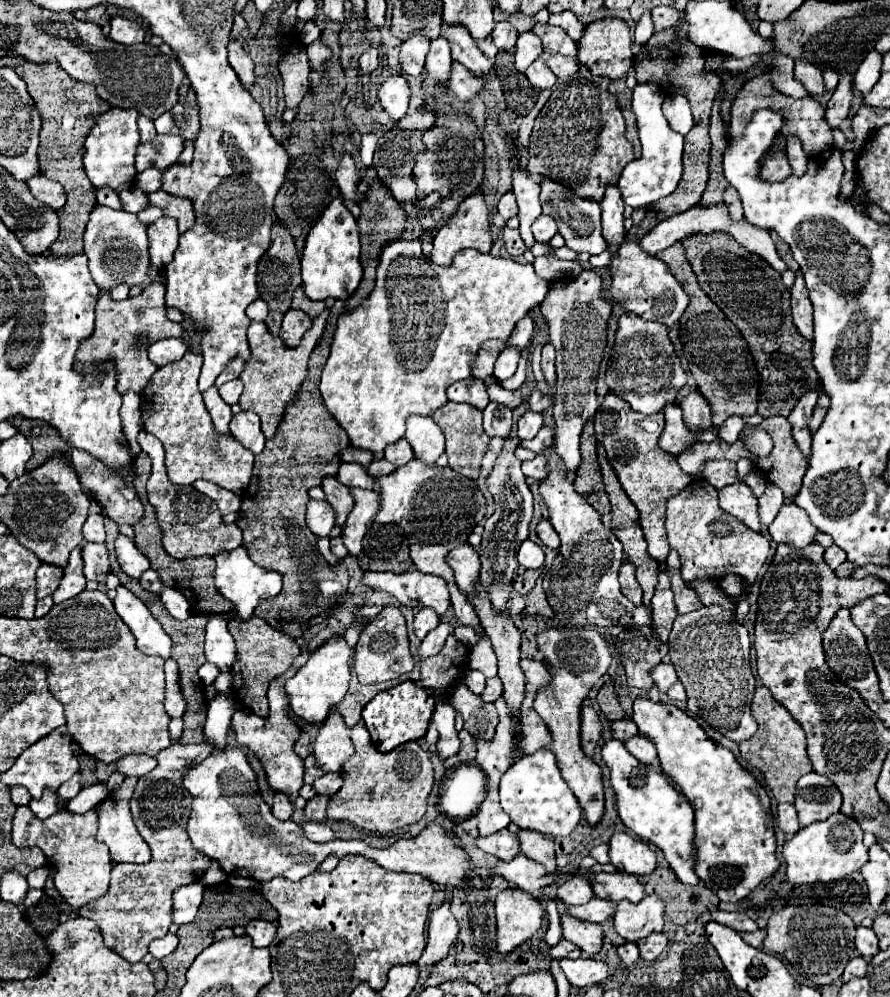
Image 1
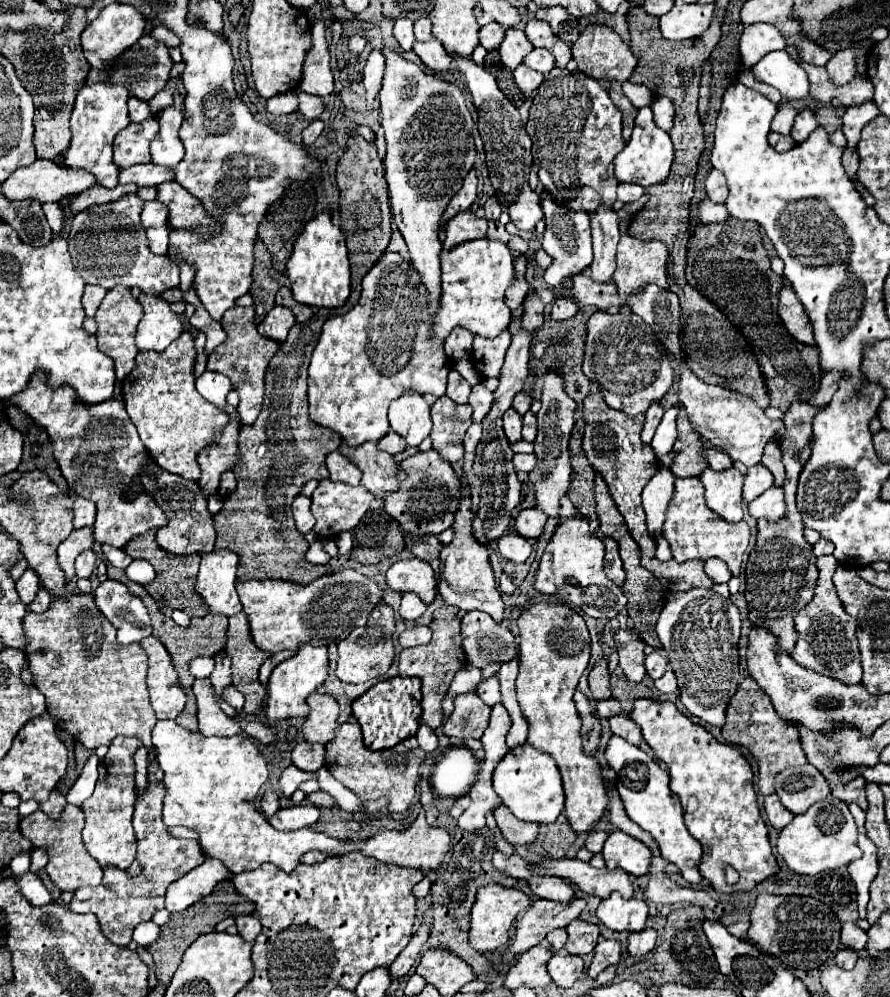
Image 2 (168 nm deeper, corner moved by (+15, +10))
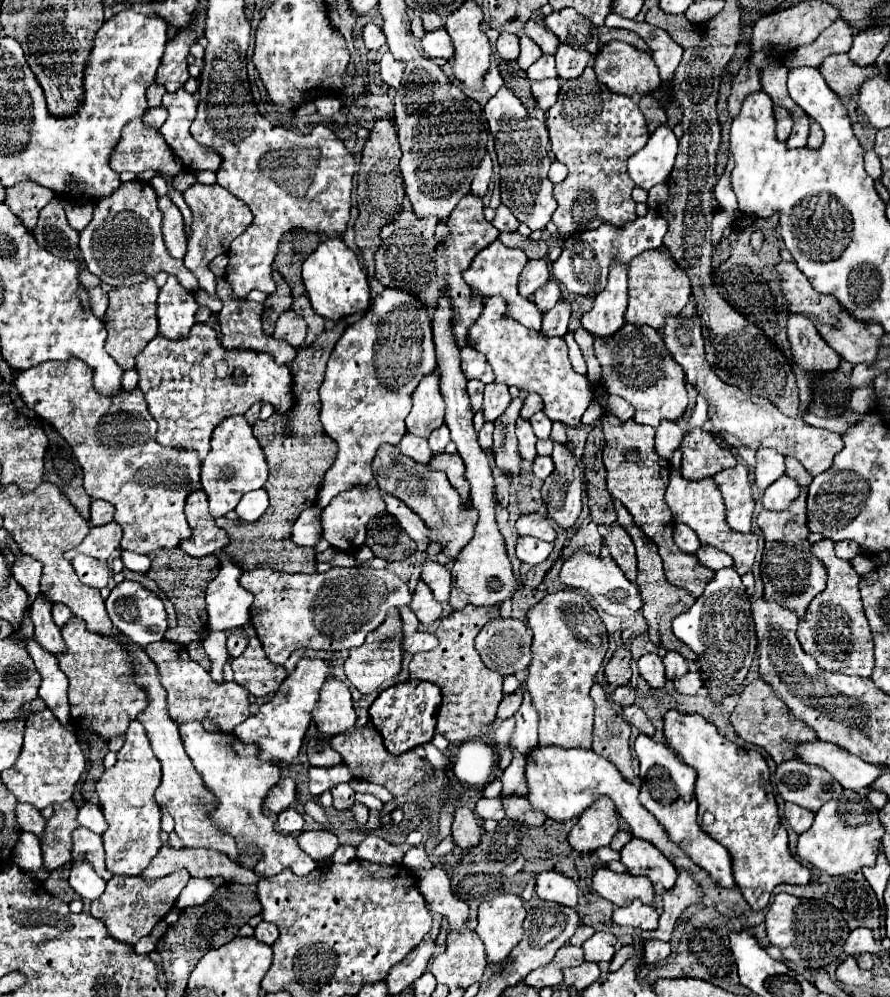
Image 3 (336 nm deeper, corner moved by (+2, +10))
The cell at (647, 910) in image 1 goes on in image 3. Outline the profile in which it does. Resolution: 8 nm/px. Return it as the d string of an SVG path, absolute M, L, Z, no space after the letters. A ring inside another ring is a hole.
M632 901L626 907L616 907L612 921L616 925L628 925L638 929L656 929L658 927L658 913L654 907L644 905L640 901Z

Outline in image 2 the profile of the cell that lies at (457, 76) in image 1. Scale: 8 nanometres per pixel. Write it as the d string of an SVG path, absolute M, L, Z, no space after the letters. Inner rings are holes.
M431 37L429 41L415 41L413 51L433 71L447 71L451 65L451 55L445 51L441 41L437 41L435 37Z

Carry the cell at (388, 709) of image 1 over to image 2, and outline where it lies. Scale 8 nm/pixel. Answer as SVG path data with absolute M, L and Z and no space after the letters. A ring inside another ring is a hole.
M393 677L373 685L367 693L353 701L353 715L361 723L365 745L373 751L391 749L403 739L409 739L419 729L421 719L421 683L417 679Z

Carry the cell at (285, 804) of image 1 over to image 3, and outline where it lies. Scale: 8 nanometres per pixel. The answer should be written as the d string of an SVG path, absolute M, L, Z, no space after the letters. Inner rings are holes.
M280 779L274 789L270 789L268 797L266 797L266 807L274 813L280 813L284 809L288 809L296 799L294 793L294 781L292 779Z

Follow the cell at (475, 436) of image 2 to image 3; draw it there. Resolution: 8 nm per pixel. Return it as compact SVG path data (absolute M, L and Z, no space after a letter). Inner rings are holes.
M484 423L482 431L478 433L478 439L480 439L480 447L482 449L490 449L492 447L492 431L494 431L494 425L492 423Z

